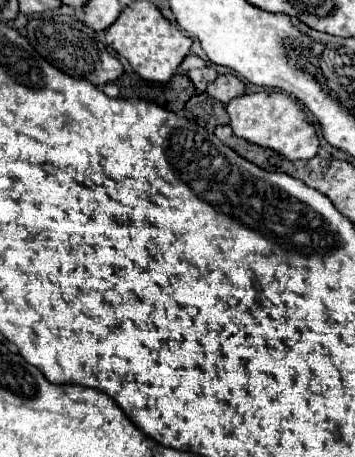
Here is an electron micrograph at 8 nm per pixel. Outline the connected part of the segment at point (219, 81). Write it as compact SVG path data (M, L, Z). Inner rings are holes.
M234 74L218 76L218 78L206 88L206 92L208 92L212 98L216 98L216 100L220 100L220 102L226 104L226 102L230 102L232 98L244 94L244 82L242 82L240 78L236 78Z

